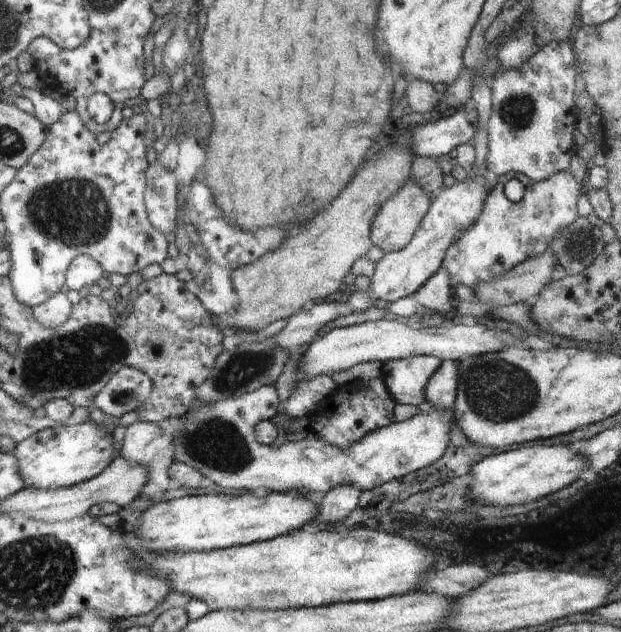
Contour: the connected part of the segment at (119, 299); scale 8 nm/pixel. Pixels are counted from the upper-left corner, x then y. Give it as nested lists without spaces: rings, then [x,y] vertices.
[[[130,274],[126,276],[126,279],[122,279],[120,283],[114,281],[110,289],[104,289],[99,295],[100,299],[104,299],[108,303],[114,319],[125,320],[128,317],[133,303],[138,297],[138,287],[142,281],[144,280],[140,274]]]

